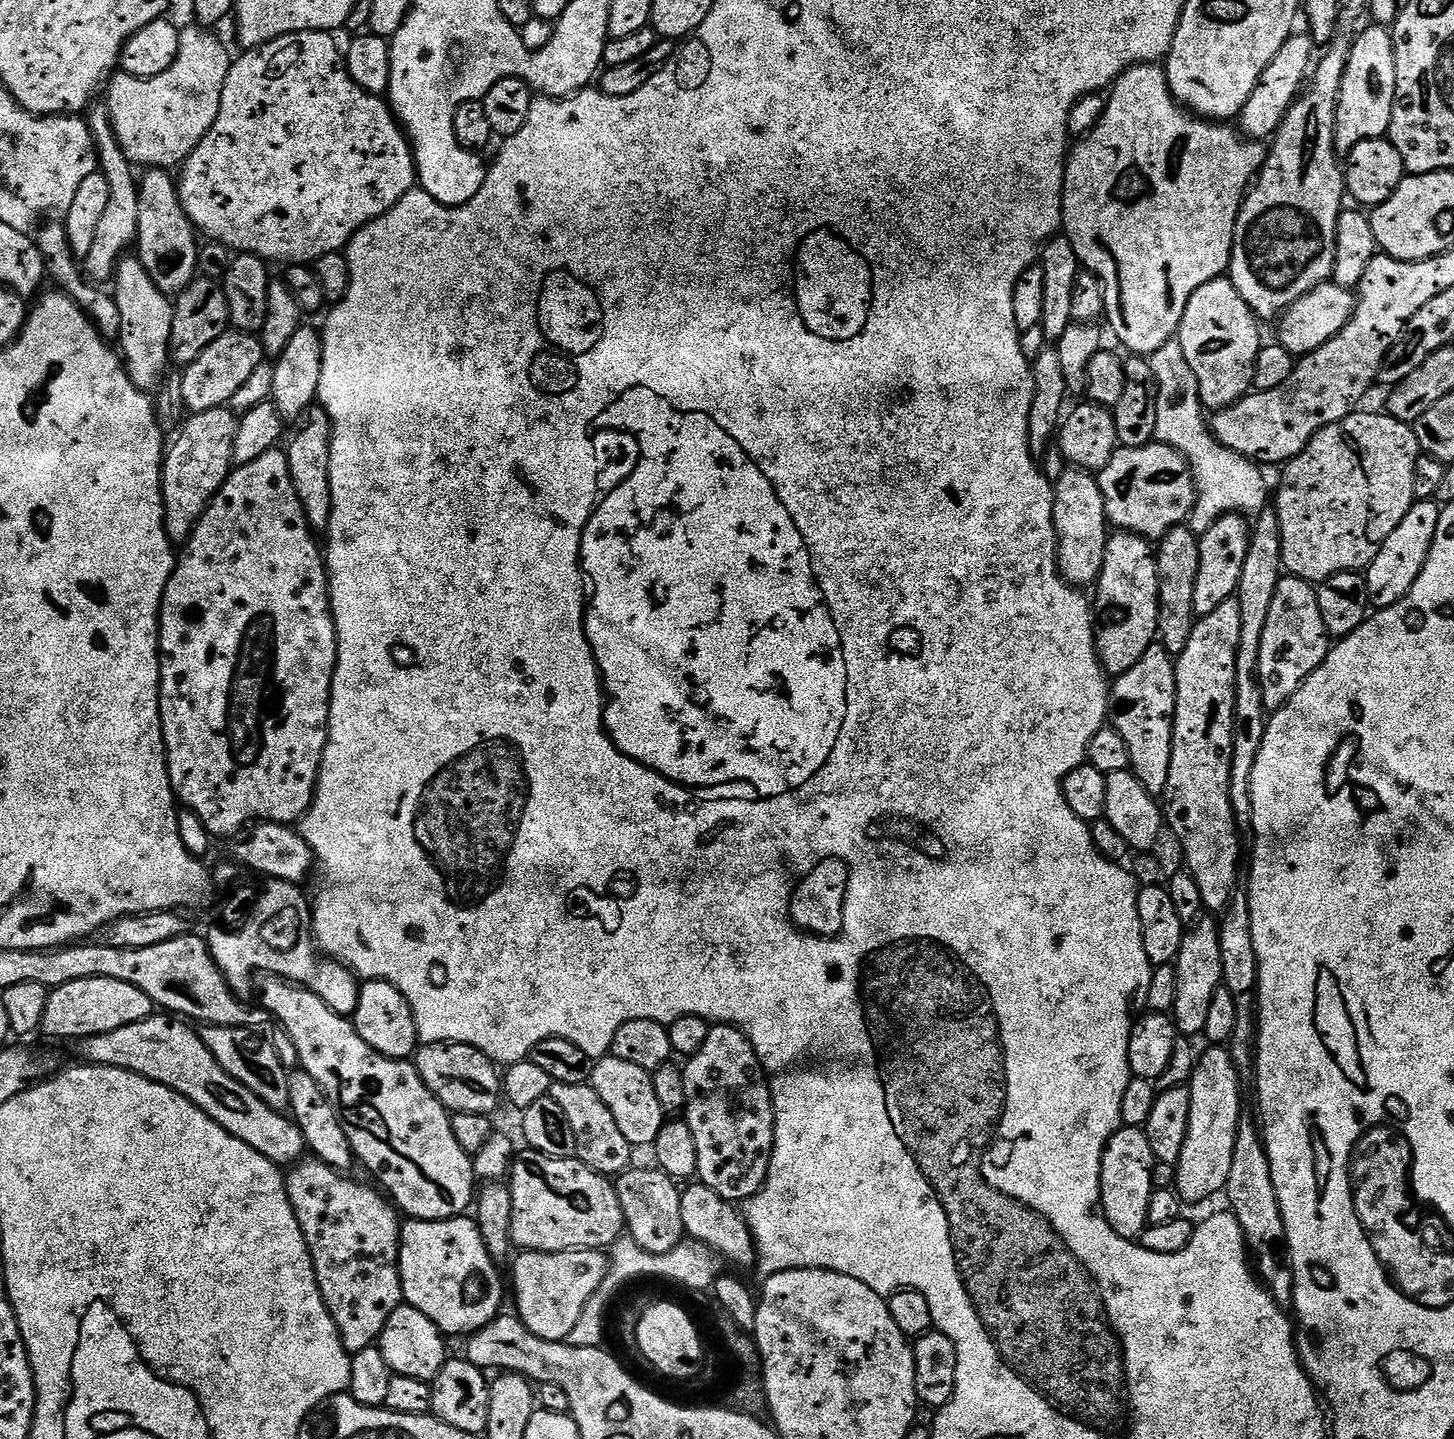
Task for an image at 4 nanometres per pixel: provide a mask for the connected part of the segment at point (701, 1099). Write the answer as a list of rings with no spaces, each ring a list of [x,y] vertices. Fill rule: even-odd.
[[[731,1024],[709,1027],[706,1043],[698,1054],[687,1057],[683,1065],[686,1082],[686,1106],[682,1113],[694,1134],[698,1146],[699,1183],[705,1184],[714,1194],[729,1202],[743,1202],[763,1190],[770,1170],[770,1158],[774,1150],[776,1115],[772,1105],[772,1090],[769,1077],[760,1065],[758,1054],[748,1037]]]

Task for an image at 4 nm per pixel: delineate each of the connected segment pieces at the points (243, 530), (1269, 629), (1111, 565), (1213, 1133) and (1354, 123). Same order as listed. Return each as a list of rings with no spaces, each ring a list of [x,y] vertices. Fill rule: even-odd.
[[[273,450],[267,452],[262,454],[262,458],[254,458],[254,462],[246,462],[233,467],[224,485],[220,487],[219,492],[208,504],[204,517],[196,523],[196,527],[192,530],[192,535],[188,537],[183,545],[183,548],[185,547],[184,553],[179,553],[176,566],[172,570],[172,577],[169,578],[168,585],[164,591],[164,597],[160,603],[160,721],[162,722],[166,754],[168,755],[168,773],[170,774],[172,790],[176,793],[177,801],[187,811],[198,814],[198,818],[202,818],[202,826],[206,826],[206,830],[213,838],[220,838],[220,836],[235,837],[239,833],[236,832],[239,828],[245,827],[244,829],[247,829],[253,822],[292,826],[312,807],[312,798],[316,794],[316,779],[320,777],[320,763],[328,745],[328,711],[332,705],[332,679],[336,673],[336,623],[332,617],[332,601],[328,599],[326,556],[322,551],[321,545],[320,548],[316,545],[316,536],[317,533],[309,526],[308,519],[302,508],[302,502],[294,490],[294,482],[290,478],[287,451]]]
[[[1285,575],[1278,582],[1278,590],[1274,590],[1274,602],[1270,602],[1270,615],[1262,632],[1262,654],[1258,656],[1262,696],[1269,713],[1294,698],[1300,683],[1323,664],[1329,647],[1330,637],[1322,622],[1322,610],[1318,610],[1316,588],[1302,578]]]
[[[1117,531],[1115,534],[1109,535],[1108,545],[1106,546],[1106,554],[1104,555],[1104,565],[1100,571],[1100,579],[1094,585],[1096,591],[1096,600],[1094,596],[1094,604],[1098,612],[1098,623],[1096,624],[1096,652],[1100,655],[1100,665],[1104,667],[1104,671],[1109,677],[1115,678],[1126,674],[1126,670],[1130,670],[1130,666],[1138,666],[1138,662],[1142,658],[1142,654],[1146,654],[1146,650],[1158,640],[1158,614],[1160,613],[1160,575],[1158,574],[1158,561],[1153,545],[1145,540],[1143,536],[1135,536],[1133,532]]]
[[[1208,1046],[1205,1052],[1199,1053],[1196,1069],[1186,1087],[1190,1090],[1190,1126],[1186,1130],[1186,1143],[1182,1146],[1182,1158],[1175,1165],[1175,1191],[1185,1205],[1200,1204],[1211,1196],[1225,1191],[1230,1178],[1230,1165],[1234,1162],[1234,1142],[1240,1129],[1240,1071],[1234,1066],[1231,1051],[1224,1046]]]
[[[1385,25],[1370,26],[1353,41],[1336,103],[1336,151],[1340,154],[1352,152],[1358,142],[1385,139],[1392,121],[1396,101],[1396,58],[1392,35]]]

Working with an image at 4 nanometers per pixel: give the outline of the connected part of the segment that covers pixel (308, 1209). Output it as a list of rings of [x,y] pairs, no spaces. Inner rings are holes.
[[[304,1158],[287,1173],[286,1183],[296,1224],[302,1226],[302,1234],[314,1262],[318,1290],[326,1302],[330,1318],[334,1318],[334,1326],[344,1348],[348,1353],[355,1354],[373,1347],[379,1341],[390,1314],[394,1314],[404,1300],[404,1291],[400,1285],[401,1217],[379,1191],[376,1193],[374,1189],[351,1180],[350,1176],[317,1158]]]

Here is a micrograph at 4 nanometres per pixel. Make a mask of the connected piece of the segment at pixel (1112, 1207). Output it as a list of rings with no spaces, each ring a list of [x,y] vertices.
[[[1122,1126],[1108,1139],[1108,1145],[1102,1154],[1099,1209],[1103,1212],[1106,1222],[1110,1222],[1114,1234],[1136,1242],[1145,1228],[1149,1227],[1148,1211],[1154,1191],[1153,1176],[1156,1167],[1154,1150],[1150,1150],[1150,1142],[1143,1128]]]

